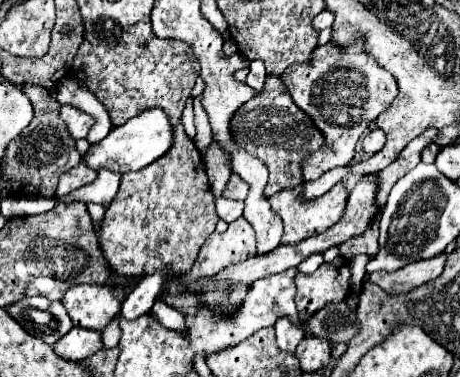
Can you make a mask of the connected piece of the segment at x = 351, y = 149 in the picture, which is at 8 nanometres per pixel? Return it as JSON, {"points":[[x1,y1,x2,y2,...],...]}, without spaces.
{"points":[[356,35,350,47,338,47,332,41,316,47,306,61,290,65,280,79,288,87,294,103,322,131,326,143,302,161,304,181,318,179,326,169,350,165,356,153,356,141,398,95,396,79,388,71,382,71,372,55,366,55,364,35]]}

